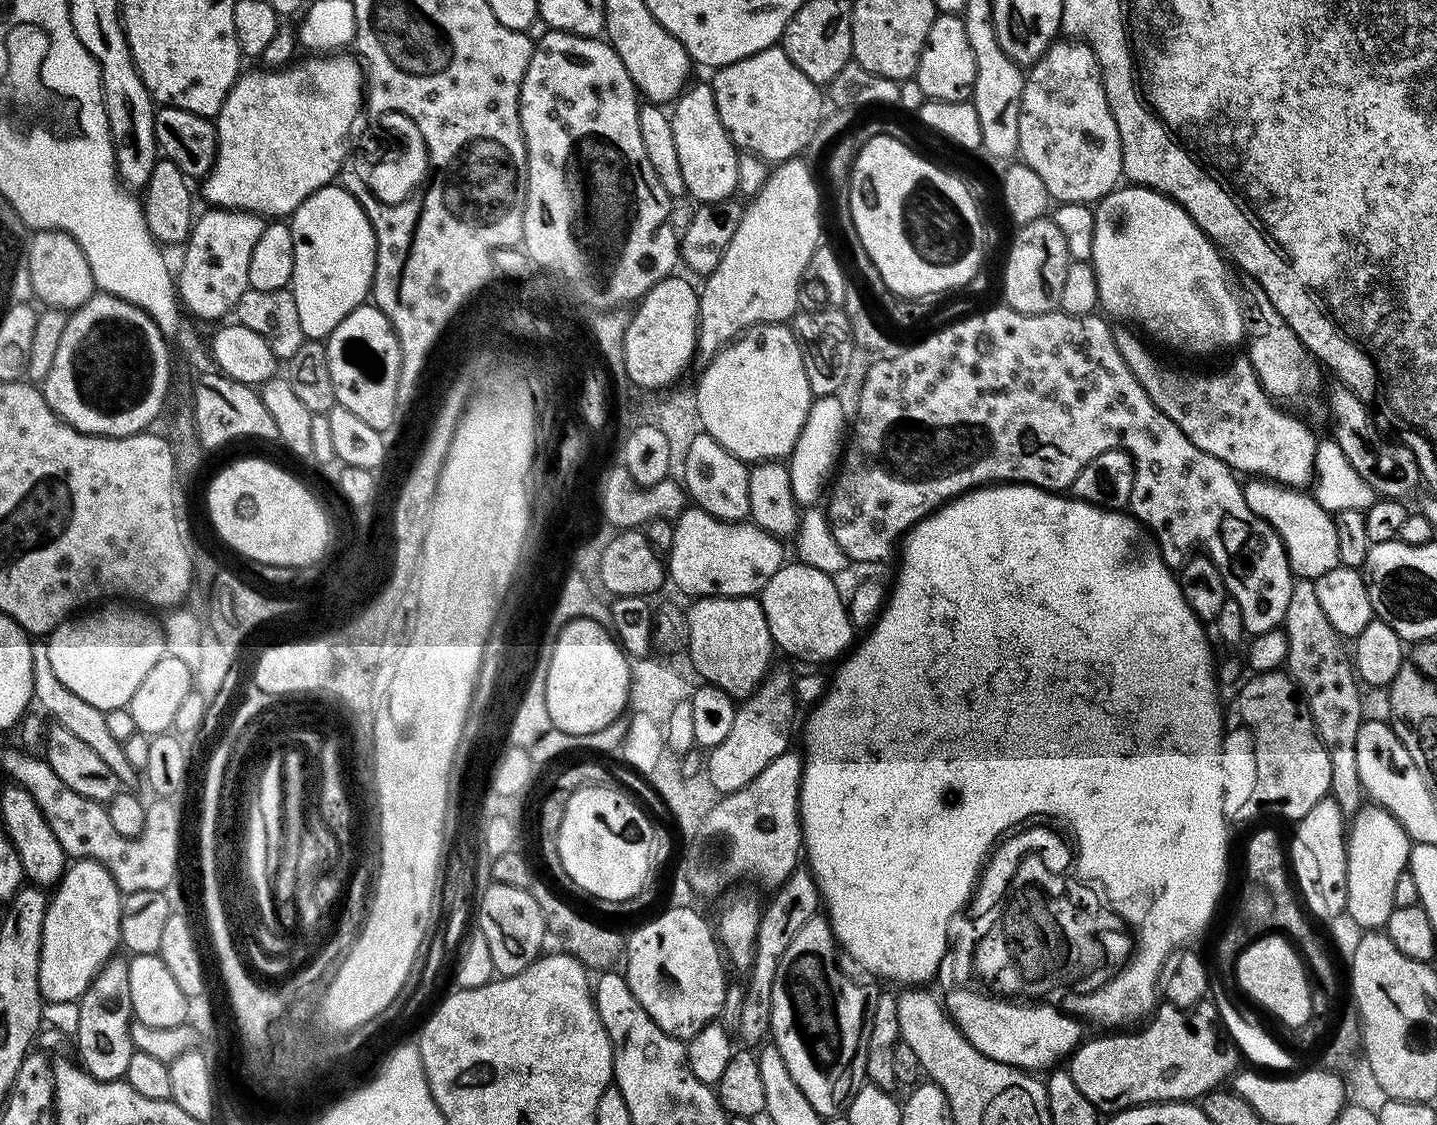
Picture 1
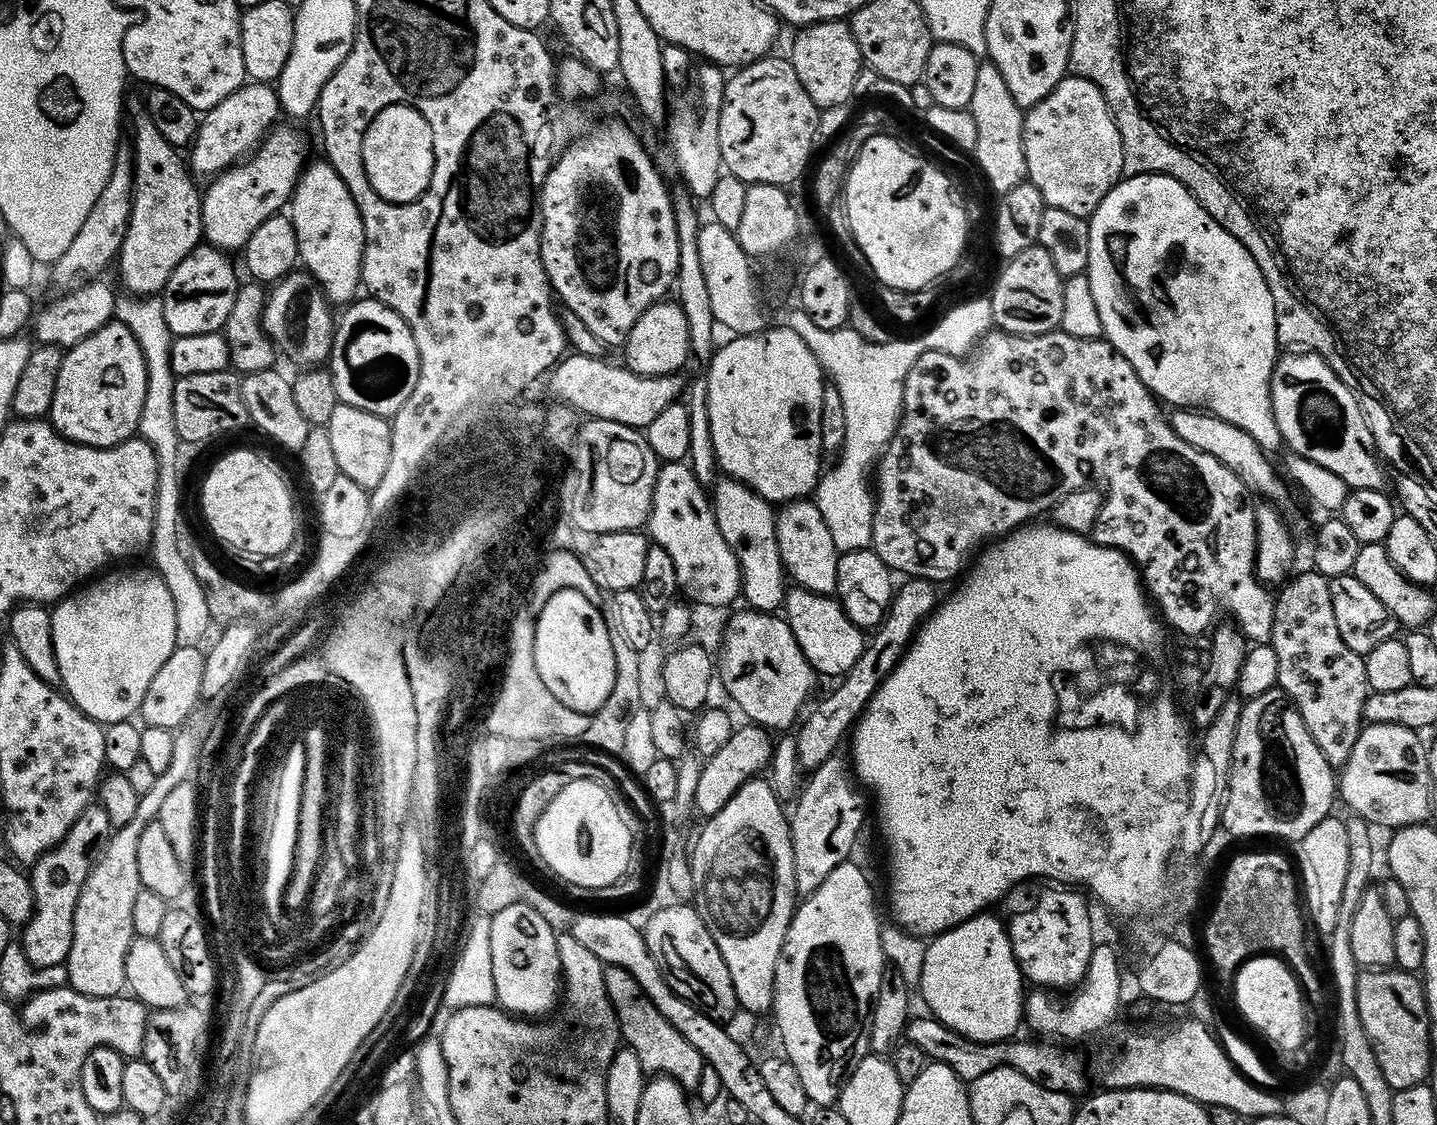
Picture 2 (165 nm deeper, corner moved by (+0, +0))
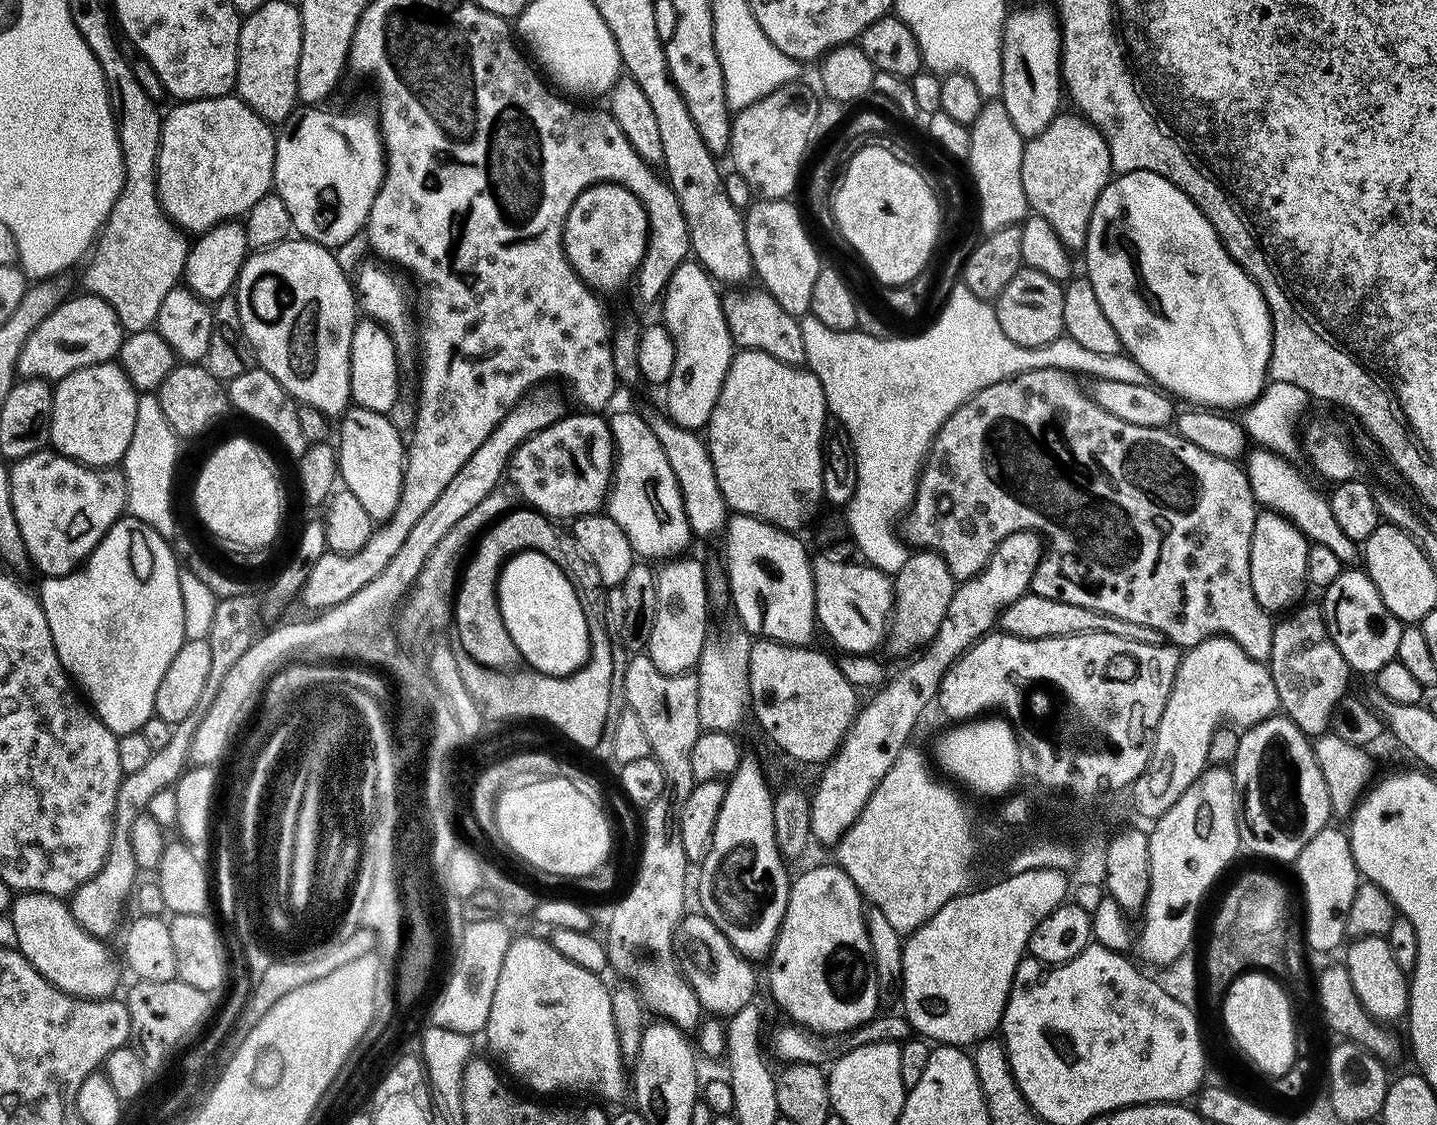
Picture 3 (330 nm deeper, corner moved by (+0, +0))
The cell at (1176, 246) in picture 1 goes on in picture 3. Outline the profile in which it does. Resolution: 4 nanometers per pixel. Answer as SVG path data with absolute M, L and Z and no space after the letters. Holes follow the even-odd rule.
M1126 172L1109 180L1102 194L1096 199L1082 255L1084 264L1088 267L1086 279L1094 286L1094 294L1098 298L1098 306L1102 306L1102 314L1110 318L1110 326L1114 326L1118 334L1121 349L1127 352L1130 358L1134 358L1134 362L1138 362L1142 370L1146 370L1153 385L1161 386L1176 396L1183 394L1192 404L1207 406L1212 410L1240 410L1260 397L1268 376L1268 363L1272 353L1272 315L1266 306L1266 298L1259 286L1248 277L1246 270L1242 270L1242 266L1238 266L1238 262L1230 258L1214 226L1210 226L1206 214L1202 214L1202 210L1194 206L1192 199L1182 190L1178 190L1178 186L1174 186L1174 182L1153 172Z

